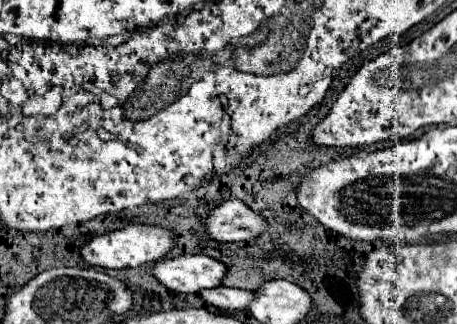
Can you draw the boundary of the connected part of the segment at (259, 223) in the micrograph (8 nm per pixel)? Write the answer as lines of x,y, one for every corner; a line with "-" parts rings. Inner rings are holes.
229,199
221,203
205,221
209,237
221,243
249,241
263,235
269,227
261,213
253,211
239,199

